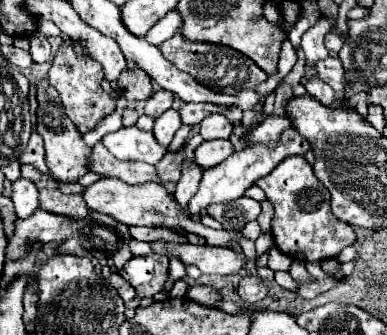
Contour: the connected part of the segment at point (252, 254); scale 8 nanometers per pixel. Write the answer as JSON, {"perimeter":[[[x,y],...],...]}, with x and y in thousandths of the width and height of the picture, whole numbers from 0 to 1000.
{"perimeter":[[[269,531],[269,537],[253,537],[248,549],[238,549],[238,555],[222,561],[217,597],[222,597],[222,609],[227,609],[233,627],[295,645],[305,663],[320,663],[320,669],[336,669],[336,675],[388,675],[388,681],[450,681],[450,675],[470,675],[486,693],[527,704],[537,728],[589,734],[589,728],[605,728],[605,716],[610,716],[641,776],[661,776],[667,770],[656,722],[646,710],[636,710],[625,699],[625,687],[579,687],[579,681],[574,687],[553,687],[553,681],[532,681],[517,657],[501,657],[501,651],[491,651],[475,633],[475,621],[460,609],[460,597],[444,579],[434,579],[434,567],[424,561],[424,549],[372,543],[362,555],[336,555],[336,549],[315,543],[310,531]]]}

